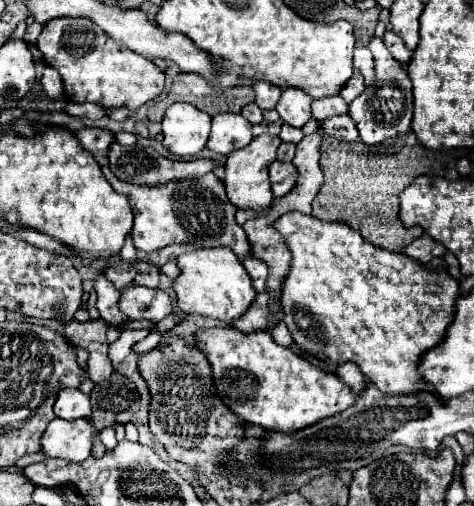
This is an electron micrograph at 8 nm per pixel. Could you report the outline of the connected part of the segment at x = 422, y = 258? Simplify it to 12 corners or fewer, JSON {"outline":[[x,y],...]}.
{"outline":[[428,235],[418,237],[404,249],[404,255],[418,263],[442,257],[446,247]]}

